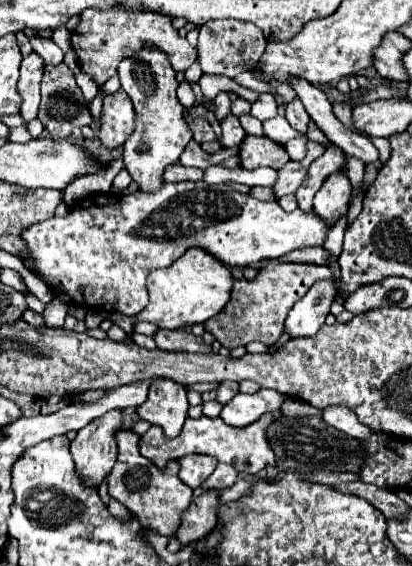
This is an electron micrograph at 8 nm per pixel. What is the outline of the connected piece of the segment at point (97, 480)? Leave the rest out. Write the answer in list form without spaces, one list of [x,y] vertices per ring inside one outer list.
[[[114,410],[98,418],[98,422],[90,422],[90,426],[78,430],[70,452],[74,458],[76,474],[86,486],[98,488],[102,480],[112,472],[116,464],[114,434],[120,424],[122,412]]]

